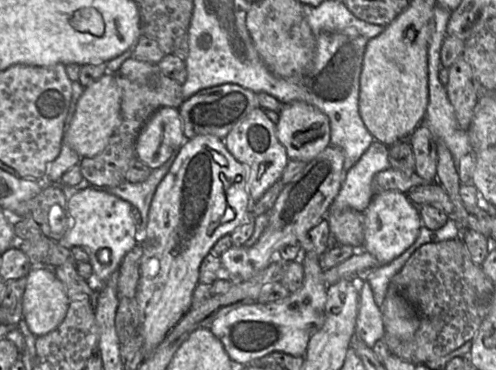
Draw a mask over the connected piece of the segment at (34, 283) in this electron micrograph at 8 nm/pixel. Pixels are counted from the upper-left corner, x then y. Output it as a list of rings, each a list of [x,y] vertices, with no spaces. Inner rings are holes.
[[[34,266],[26,276],[23,321],[35,337],[56,329],[64,320],[70,299],[62,282],[48,267]]]

